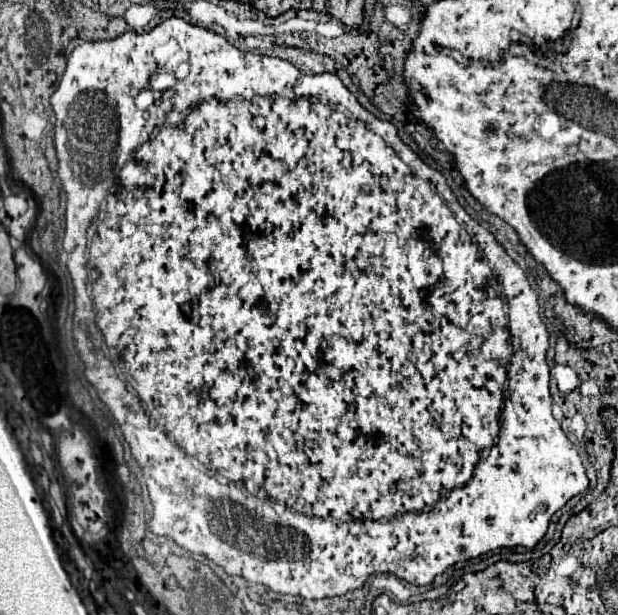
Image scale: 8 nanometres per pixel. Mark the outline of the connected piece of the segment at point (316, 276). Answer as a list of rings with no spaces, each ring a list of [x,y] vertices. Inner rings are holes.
[[[172,17],[172,19],[166,19],[166,21],[162,21],[162,25],[158,25],[158,27],[154,27],[154,29],[152,29],[152,31],[148,31],[148,33],[122,33],[122,35],[118,35],[118,37],[116,37],[116,39],[110,39],[110,41],[86,41],[86,43],[82,43],[82,45],[78,45],[78,47],[76,47],[76,49],[74,49],[74,51],[72,51],[72,53],[70,53],[70,55],[68,55],[68,67],[66,67],[66,71],[64,71],[64,77],[62,77],[62,81],[60,81],[60,85],[58,85],[58,89],[56,89],[56,91],[54,91],[54,93],[52,93],[52,97],[50,97],[50,103],[52,103],[52,109],[54,109],[54,113],[56,113],[56,135],[54,135],[54,145],[56,145],[56,153],[58,153],[58,161],[60,161],[60,169],[58,169],[58,175],[60,175],[60,181],[62,181],[62,187],[64,187],[64,191],[66,191],[66,215],[68,215],[68,235],[72,235],[72,239],[70,239],[70,237],[68,237],[68,239],[64,239],[64,241],[62,241],[62,245],[64,245],[64,251],[68,251],[68,247],[72,247],[72,255],[70,255],[70,259],[68,259],[68,263],[66,263],[66,267],[68,267],[68,271],[70,271],[70,275],[72,275],[72,279],[74,279],[74,281],[72,281],[72,283],[74,283],[74,293],[76,293],[76,297],[74,297],[74,305],[76,305],[76,309],[74,309],[74,339],[76,339],[76,349],[78,349],[78,353],[80,353],[80,357],[82,357],[82,359],[84,359],[84,363],[86,363],[86,379],[88,379],[88,381],[90,381],[90,383],[92,383],[92,385],[94,385],[94,389],[96,389],[96,393],[98,393],[98,397],[100,397],[100,401],[102,401],[102,403],[104,403],[104,405],[106,405],[106,407],[108,407],[108,411],[110,411],[110,413],[112,413],[112,415],[114,415],[114,419],[116,419],[116,421],[118,421],[118,425],[120,425],[120,429],[122,429],[122,435],[124,435],[124,439],[126,439],[126,443],[128,443],[128,445],[130,445],[130,449],[132,449],[132,455],[134,455],[134,459],[136,459],[136,461],[138,461],[138,465],[140,465],[140,469],[142,469],[142,475],[144,475],[144,481],[146,481],[146,487],[148,487],[148,495],[150,495],[150,501],[152,501],[152,519],[150,519],[150,531],[152,531],[152,533],[154,533],[154,535],[158,535],[158,537],[170,537],[170,539],[172,539],[172,541],[174,541],[174,543],[176,543],[176,545],[180,545],[180,547],[184,547],[184,549],[186,549],[186,551],[190,551],[190,553],[198,553],[198,555],[204,555],[204,557],[208,557],[208,559],[210,559],[210,561],[214,561],[214,563],[216,563],[216,565],[220,565],[220,567],[222,567],[222,569],[224,569],[224,573],[226,573],[226,575],[240,575],[240,577],[244,577],[244,579],[248,579],[248,581],[252,581],[252,583],[260,583],[260,585],[266,585],[266,587],[270,587],[270,589],[272,589],[272,591],[276,591],[276,593],[286,593],[286,595],[300,595],[300,597],[304,597],[304,599],[326,599],[326,597],[340,597],[340,595],[344,595],[344,593],[346,593],[346,591],[354,591],[354,589],[358,589],[358,587],[362,587],[362,585],[364,585],[364,583],[366,583],[366,581],[368,581],[368,577],[370,577],[370,575],[374,575],[374,573],[392,573],[392,575],[396,575],[396,577],[400,577],[400,579],[404,579],[404,581],[408,581],[408,583],[412,583],[412,585],[428,585],[428,583],[432,583],[432,579],[434,579],[434,577],[436,577],[436,575],[442,575],[442,573],[444,573],[444,571],[446,571],[446,569],[448,569],[448,567],[450,567],[450,565],[454,565],[454,563],[458,563],[458,561],[468,561],[468,559],[474,559],[474,557],[478,557],[478,555],[482,555],[482,553],[488,553],[488,551],[492,551],[492,549],[500,549],[500,547],[516,547],[516,545],[522,545],[522,547],[528,547],[528,549],[532,549],[532,547],[536,547],[536,543],[538,543],[538,541],[540,541],[540,539],[542,539],[542,537],[544,537],[544,535],[546,535],[546,529],[548,529],[548,523],[550,523],[550,517],[552,517],[552,515],[554,515],[554,513],[556,513],[556,511],[558,511],[558,509],[562,509],[562,507],[564,507],[564,505],[566,505],[566,501],[568,501],[568,499],[572,499],[572,497],[574,497],[574,495],[578,495],[578,493],[582,493],[582,491],[586,491],[586,489],[588,489],[588,477],[586,477],[586,469],[584,469],[584,465],[582,465],[582,459],[580,459],[580,455],[578,455],[578,451],[576,451],[576,445],[574,445],[574,443],[572,443],[572,441],[570,441],[570,439],[568,439],[568,437],[566,437],[566,435],[564,435],[564,431],[562,431],[562,429],[560,429],[560,423],[558,423],[558,421],[556,421],[556,419],[554,419],[554,415],[552,415],[552,397],[550,397],[550,368],[549,368],[549,366],[548,366],[548,365],[547,365],[547,362],[546,362],[546,359],[544,359],[544,357],[546,357],[546,351],[548,351],[548,331],[546,331],[546,325],[544,325],[544,323],[542,323],[542,319],[540,319],[540,307],[538,307],[538,293],[536,293],[536,291],[534,291],[534,289],[532,289],[532,287],[530,287],[530,283],[528,283],[528,279],[526,279],[526,275],[524,275],[524,271],[522,271],[522,269],[520,269],[520,267],[518,267],[518,265],[516,265],[516,263],[514,263],[514,261],[512,261],[512,259],[510,259],[510,257],[508,257],[508,253],[506,253],[506,251],[504,251],[504,247],[500,247],[500,245],[498,245],[498,243],[496,243],[496,241],[494,241],[494,237],[492,237],[492,235],[490,235],[490,233],[488,233],[488,231],[486,231],[486,229],[482,229],[482,227],[480,227],[480,225],[478,225],[478,223],[476,223],[476,221],[474,221],[474,220],[473,220],[473,219],[472,219],[472,217],[470,217],[470,215],[468,215],[468,213],[466,213],[466,211],[464,211],[464,209],[462,209],[462,205],[460,205],[460,203],[458,203],[458,199],[456,199],[456,197],[454,197],[454,193],[452,193],[452,190],[451,190],[451,188],[450,188],[450,187],[448,187],[448,183],[447,183],[447,181],[446,181],[446,179],[445,179],[445,177],[444,177],[444,176],[443,176],[443,175],[442,175],[442,174],[441,174],[441,173],[440,173],[440,172],[439,172],[439,171],[438,171],[438,173],[435,173],[435,170],[436,170],[436,169],[434,169],[434,168],[432,168],[432,167],[430,167],[430,166],[429,166],[429,165],[427,165],[427,164],[426,164],[426,163],[422,163],[422,161],[420,161],[420,159],[418,159],[418,157],[416,157],[416,155],[414,155],[414,151],[412,151],[412,149],[410,149],[410,147],[408,147],[408,145],[404,145],[404,143],[402,143],[402,141],[400,141],[400,137],[398,137],[398,131],[396,131],[396,127],[394,127],[394,125],[392,125],[392,123],[388,123],[388,121],[380,121],[380,119],[374,119],[374,115],[370,115],[370,113],[368,113],[368,111],[366,111],[366,109],[364,109],[364,107],[362,107],[362,105],[360,105],[360,103],[358,103],[358,101],[356,101],[356,97],[354,97],[354,95],[352,95],[352,93],[350,93],[350,91],[348,91],[348,89],[346,89],[346,87],[344,87],[344,83],[342,83],[342,81],[340,81],[340,79],[338,79],[338,75],[334,75],[334,73],[320,73],[320,75],[308,75],[308,73],[302,73],[302,71],[300,71],[300,69],[296,69],[296,67],[294,67],[294,65],[292,65],[292,63],[288,63],[288,61],[284,61],[284,59],[278,59],[278,57],[266,57],[266,55],[258,55],[258,53],[244,53],[244,51],[240,51],[240,49],[236,49],[236,47],[234,47],[234,45],[230,45],[230,43],[228,43],[228,41],[226,41],[226,39],[224,39],[224,37],[222,37],[222,35],[218,35],[218,33],[214,33],[214,31],[208,31],[208,29],[204,29],[204,27],[198,27],[198,25],[192,25],[192,23],[186,23],[186,21],[184,21],[184,19],[178,19],[178,17]],[[158,49],[160,49],[160,51],[164,51],[164,57],[168,57],[168,63],[166,63],[166,65],[164,65],[164,67],[162,67],[162,71],[174,71],[174,69],[176,69],[176,67],[178,67],[178,65],[182,65],[182,63],[186,63],[186,65],[188,65],[188,69],[190,69],[190,73],[188,73],[188,77],[184,77],[184,79],[182,79],[182,81],[178,81],[178,83],[176,83],[176,87],[174,87],[174,95],[152,95],[152,99],[154,99],[154,101],[152,101],[152,105],[148,105],[148,107],[146,107],[146,109],[142,109],[142,111],[140,111],[140,107],[138,107],[138,105],[136,105],[136,101],[138,101],[138,93],[140,93],[140,91],[142,91],[142,89],[144,89],[144,87],[148,87],[148,81],[150,81],[150,77],[152,77],[152,73],[156,73],[156,69],[158,69],[158,61],[156,61],[156,51],[158,51]],[[84,91],[104,91],[104,95],[108,95],[108,99],[112,99],[112,103],[116,103],[116,119],[120,119],[120,139],[116,139],[116,155],[120,155],[120,159],[72,159],[72,151],[68,151],[68,131],[64,131],[64,119],[68,119],[68,107],[72,107],[72,103],[76,103],[76,95],[84,95]],[[96,211],[98,211],[98,219],[96,219],[96,235],[94,235],[94,237],[92,237],[92,245],[90,245],[90,251],[88,251],[88,253],[90,253],[90,267],[92,267],[92,269],[94,269],[94,271],[96,271],[96,273],[98,273],[98,277],[96,277],[96,281],[94,281],[94,285],[92,285],[92,301],[94,301],[94,309],[92,309],[92,301],[90,301],[90,295],[88,295],[88,293],[90,293],[90,281],[88,281],[88,273],[86,273],[86,231],[88,231],[88,227],[90,227],[90,223],[92,223],[92,219],[94,219],[94,217],[96,217]],[[492,277],[495,277],[495,278],[496,278],[496,279],[497,279],[497,287],[498,287],[498,289],[499,289],[499,292],[500,292],[500,294],[501,294],[501,296],[502,296],[502,299],[503,299],[503,301],[504,301],[504,302],[505,302],[505,303],[506,303],[506,304],[505,304],[505,306],[506,306],[506,309],[507,309],[507,314],[508,314],[508,315],[509,315],[509,320],[510,320],[510,331],[508,331],[508,315],[506,315],[506,311],[504,311],[504,309],[502,309],[502,301],[500,301],[500,297],[498,297],[498,289],[496,289],[496,279],[492,279]],[[510,335],[512,335],[512,347],[514,347],[514,353],[512,353],[512,359],[510,359],[510,355],[508,355],[508,339],[510,339]],[[508,359],[510,359],[510,369],[508,369],[508,377],[510,377],[510,379],[508,379],[508,391],[506,391],[506,393],[504,393],[504,409],[502,409],[502,427],[500,427],[500,407],[502,407],[502,391],[504,391],[504,387],[502,387],[502,383],[500,383],[500,381],[498,381],[498,379],[506,379],[506,365],[508,365]],[[448,389],[452,389],[452,399],[450,399],[450,401],[452,401],[452,409],[446,409],[446,407],[444,407],[444,405],[446,405],[446,395],[448,395]],[[224,419],[234,419],[234,421],[228,421],[228,427],[232,427],[232,425],[230,425],[230,423],[236,423],[236,425],[248,425],[248,427],[246,427],[246,435],[244,435],[244,439],[240,439],[240,437],[242,437],[242,433],[238,433],[238,443],[246,443],[246,457],[248,457],[248,459],[244,459],[244,455],[232,455],[232,451],[224,451],[224,447],[220,447],[220,443],[216,443],[216,431],[220,431],[220,427],[224,427]],[[250,427],[252,427],[252,431],[254,431],[254,427],[256,427],[256,431],[258,431],[258,457],[252,457],[252,455],[254,455],[254,447],[250,447]],[[486,447],[488,447],[488,449],[490,449],[490,447],[492,447],[492,451],[490,451],[490,455],[488,455],[488,457],[486,457],[486,459],[484,459],[484,461],[480,461],[480,463],[478,463],[478,459],[480,459],[480,451],[482,451],[482,449],[486,449]],[[252,461],[264,461],[264,467],[258,467],[258,469],[256,469],[256,471],[254,471],[254,467],[256,467],[256,465],[254,465],[254,463],[252,463]],[[456,483],[460,483],[460,485],[462,485],[462,483],[464,483],[464,485],[462,485],[462,487],[460,487],[460,489],[456,489],[456,491],[452,491],[452,489],[454,489],[454,487],[456,487]]]

